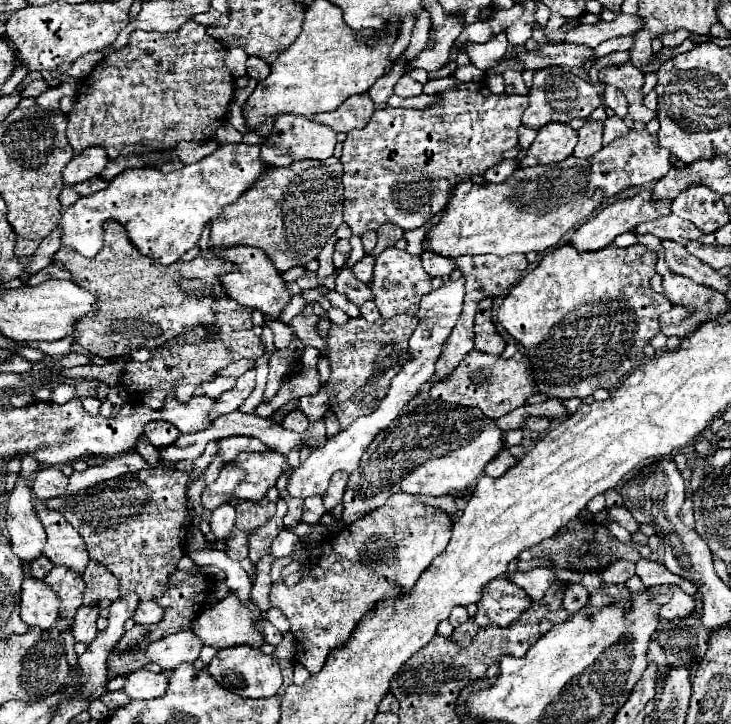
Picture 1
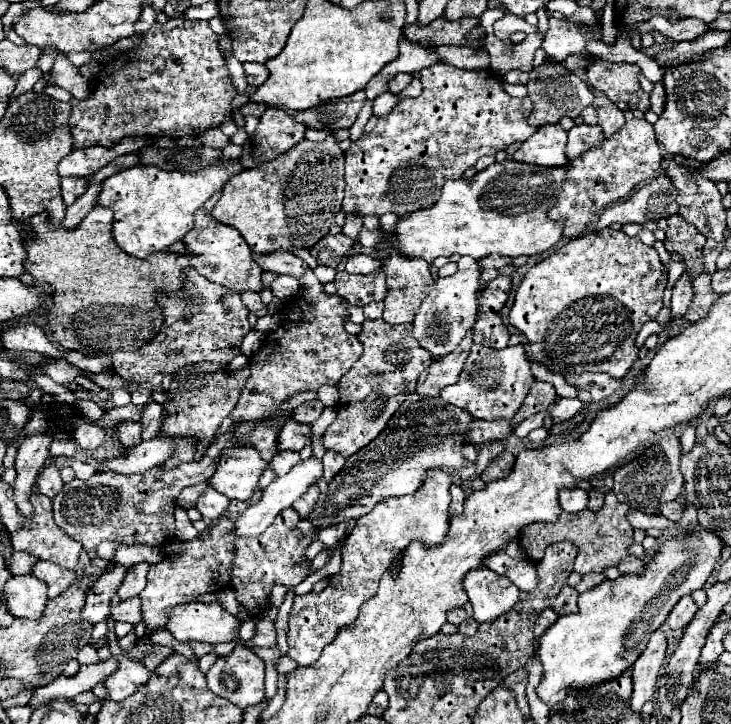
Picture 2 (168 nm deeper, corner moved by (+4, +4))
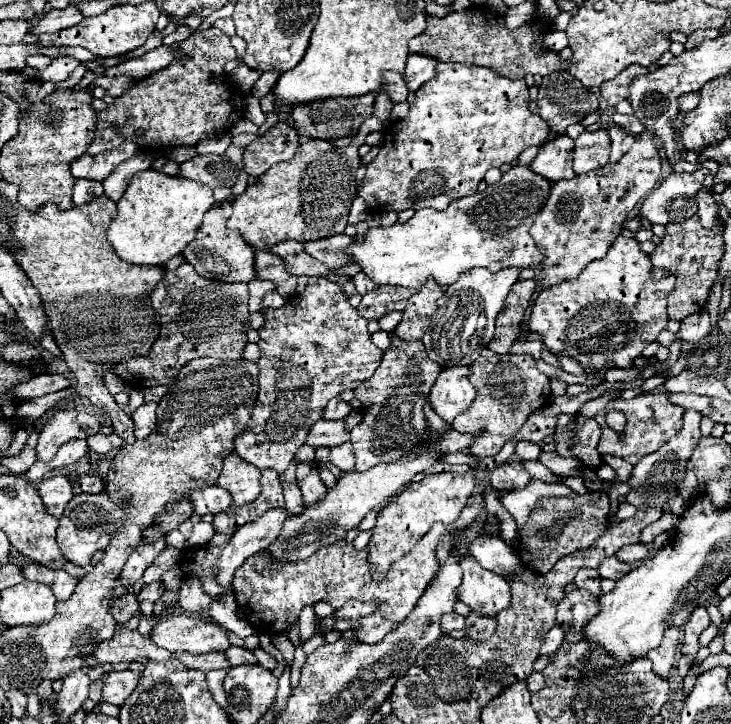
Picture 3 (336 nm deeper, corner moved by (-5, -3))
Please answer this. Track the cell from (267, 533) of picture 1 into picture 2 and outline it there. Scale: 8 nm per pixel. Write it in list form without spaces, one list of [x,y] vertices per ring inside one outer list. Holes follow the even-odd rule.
[[[280,514],[264,534],[236,538],[236,558],[234,558],[230,586],[236,588],[236,598],[248,608],[252,616],[260,616],[266,610],[272,584],[284,584],[288,588],[294,588],[312,572],[310,562],[304,562],[302,558],[310,542],[312,542],[310,536],[302,536],[300,532],[286,530]]]

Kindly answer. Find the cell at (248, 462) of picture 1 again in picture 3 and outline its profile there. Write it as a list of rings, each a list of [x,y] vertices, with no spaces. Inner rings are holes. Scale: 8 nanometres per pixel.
[[[231,453],[227,459],[223,459],[217,485],[231,493],[235,505],[247,505],[253,503],[261,491],[259,475],[261,471],[257,467],[251,467],[245,459],[239,459],[239,455]]]

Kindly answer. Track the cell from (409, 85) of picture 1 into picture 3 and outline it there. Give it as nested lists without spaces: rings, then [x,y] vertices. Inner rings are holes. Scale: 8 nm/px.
[[[383,73],[383,81],[385,83],[379,87],[379,93],[387,93],[393,103],[403,103],[407,99],[409,89],[401,73]]]

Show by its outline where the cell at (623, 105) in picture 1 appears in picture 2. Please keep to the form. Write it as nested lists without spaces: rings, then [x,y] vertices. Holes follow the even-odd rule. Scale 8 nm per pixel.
[[[596,96],[592,106],[598,112],[598,118],[600,118],[598,124],[602,126],[606,138],[624,126],[624,112],[620,108],[614,108],[614,104],[610,104],[610,100],[606,100],[606,96]]]

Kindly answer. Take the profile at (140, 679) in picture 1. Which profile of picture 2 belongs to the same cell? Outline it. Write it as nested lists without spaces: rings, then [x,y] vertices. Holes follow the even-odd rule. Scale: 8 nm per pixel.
[[[108,617],[106,621],[108,625],[108,645],[110,645],[108,647],[111,656],[120,660],[120,666],[118,666],[118,672],[114,672],[114,676],[110,676],[104,682],[104,686],[108,688],[110,700],[124,700],[124,698],[132,696],[142,684],[146,684],[146,680],[150,680],[150,672],[142,664],[136,664],[134,660],[130,660],[122,654],[122,650],[118,646],[118,638],[114,633],[115,620]]]

